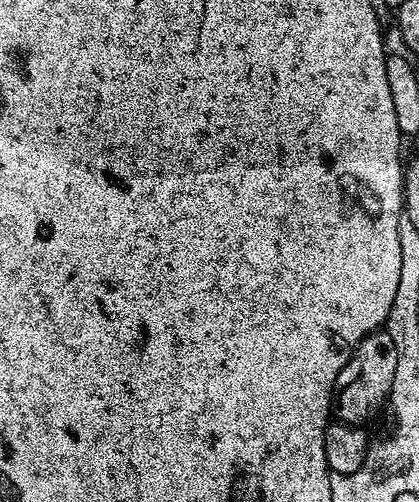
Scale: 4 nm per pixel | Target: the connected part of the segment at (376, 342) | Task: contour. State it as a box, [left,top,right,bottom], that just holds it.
[332,328,396,426]

